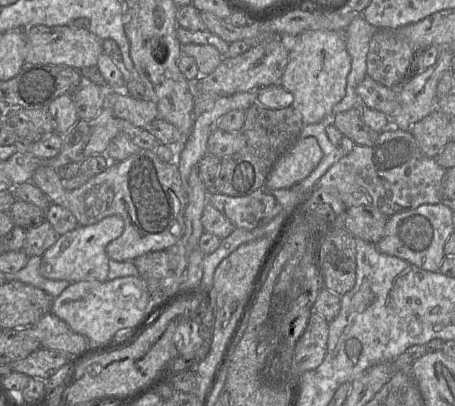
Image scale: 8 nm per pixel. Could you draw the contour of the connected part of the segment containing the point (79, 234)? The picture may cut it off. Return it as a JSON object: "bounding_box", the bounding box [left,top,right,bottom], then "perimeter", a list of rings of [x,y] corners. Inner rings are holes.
{"bounding_box":[40,215,124,281],"perimeter":[[[111,215],[99,222],[80,226],[60,235],[57,241],[42,255],[40,273],[52,280],[106,281],[109,273],[109,260],[106,253],[108,243],[118,238],[124,230],[124,221],[120,216]]]}

